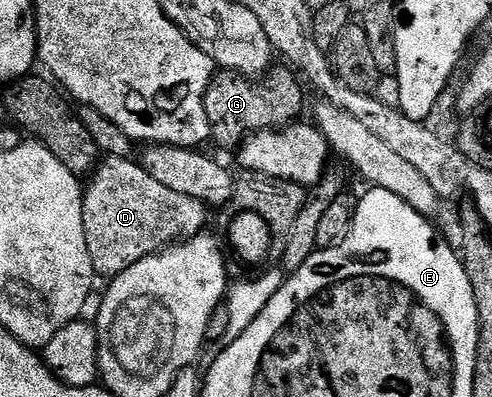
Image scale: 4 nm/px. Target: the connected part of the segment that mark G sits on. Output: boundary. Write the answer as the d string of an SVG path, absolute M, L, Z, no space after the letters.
M283 64L268 70L258 80L235 74L232 70L219 70L203 97L205 116L211 125L210 141L223 150L234 151L248 136L258 134L260 130L281 130L292 125L303 110L302 85L296 71Z

